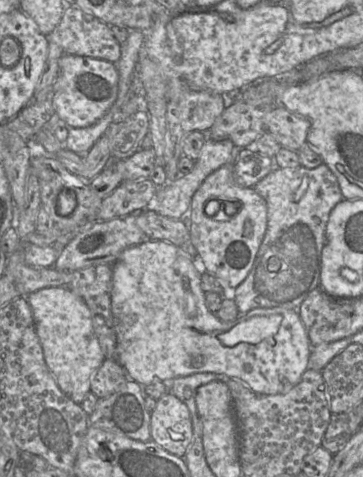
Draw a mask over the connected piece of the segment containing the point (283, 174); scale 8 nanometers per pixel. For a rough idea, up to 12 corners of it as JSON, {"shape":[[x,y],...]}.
{"shape":[[323,163],[273,169],[253,189],[267,228],[235,288],[239,314],[299,309],[320,287],[331,210]]}

